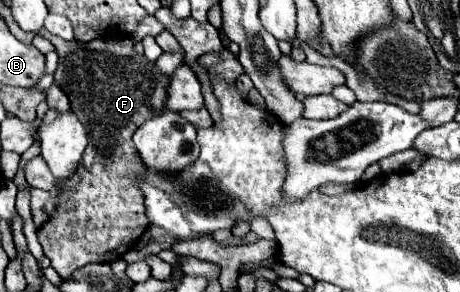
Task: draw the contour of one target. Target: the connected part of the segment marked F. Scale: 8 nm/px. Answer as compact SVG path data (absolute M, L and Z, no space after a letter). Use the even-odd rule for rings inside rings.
M56 36L48 38L60 56L60 64L54 74L54 82L68 96L72 112L84 124L88 132L88 146L82 160L78 162L76 172L60 182L56 196L56 212L48 218L46 224L38 228L38 240L44 248L44 254L52 260L52 268L62 276L72 276L76 268L82 268L90 262L114 262L122 258L128 250L134 248L138 238L150 226L144 212L144 194L138 188L138 180L146 174L146 166L140 162L140 156L132 144L132 134L150 118L158 116L166 102L166 88L170 78L162 74L154 62L148 62L142 54L134 52L130 38L126 40L92 40L92 42L66 42Z

